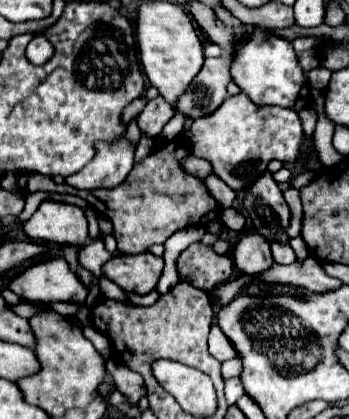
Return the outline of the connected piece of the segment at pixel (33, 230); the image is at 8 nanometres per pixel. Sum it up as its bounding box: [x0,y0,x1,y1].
[22,200,88,246]

